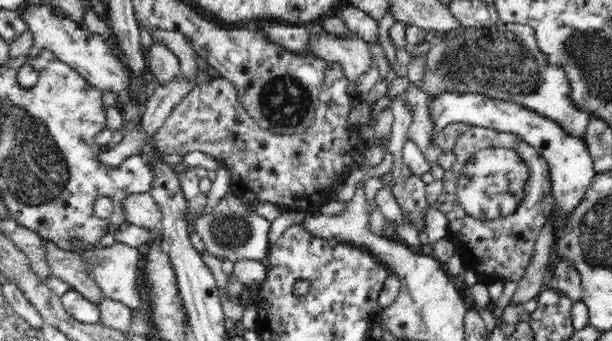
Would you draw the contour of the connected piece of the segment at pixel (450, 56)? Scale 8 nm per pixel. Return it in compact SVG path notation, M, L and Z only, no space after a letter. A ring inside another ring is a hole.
M500 22L495 27L497 31L508 31L507 35L499 32L492 33L493 27L487 29L462 26L455 33L451 31L450 34L453 37L449 37L449 39L439 37L439 44L432 45L425 55L425 58L427 58L427 61L425 61L427 73L421 79L423 92L427 96L439 92L474 93L491 96L506 102L517 102L521 106L535 111L541 117L554 121L564 133L580 139L582 145L587 147L587 129L589 129L589 123L591 123L589 114L577 109L570 102L568 98L570 87L565 74L556 67L550 67L547 63L544 53L539 51L535 43L533 28L529 24L503 25Z

